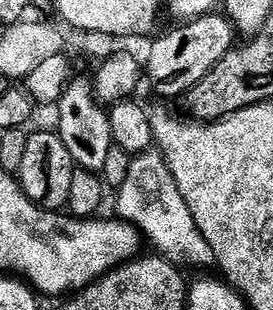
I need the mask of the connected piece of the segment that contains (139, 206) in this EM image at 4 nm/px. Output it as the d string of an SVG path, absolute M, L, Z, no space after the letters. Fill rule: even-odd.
M152 149L132 158L129 175L121 188L118 188L117 195L118 218L141 233L146 242L150 242L166 261L180 269L188 269L189 266L211 267L216 264L214 251L199 231L160 150Z

